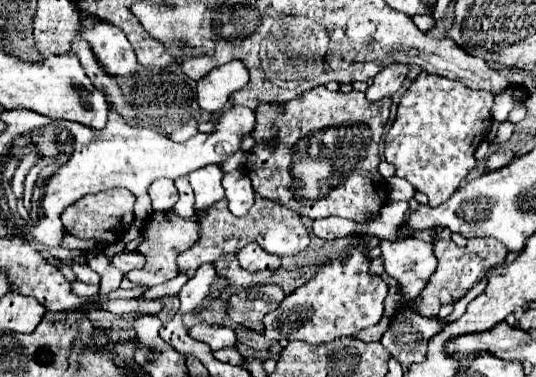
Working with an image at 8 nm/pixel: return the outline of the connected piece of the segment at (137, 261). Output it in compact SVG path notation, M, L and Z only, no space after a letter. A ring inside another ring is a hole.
M122 251L122 253L118 253L118 255L112 257L112 265L118 267L122 273L128 273L134 267L142 267L144 259L142 259L142 255L138 251L132 251L132 253Z

